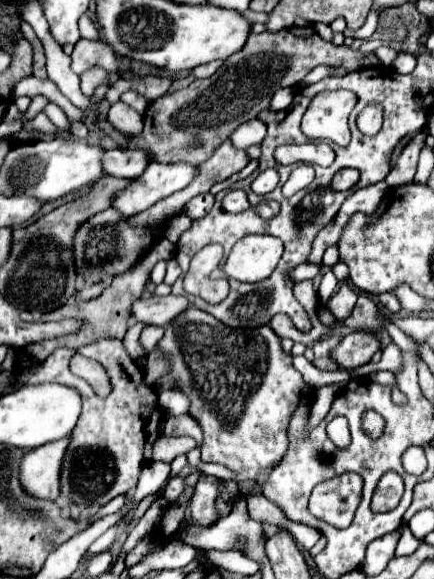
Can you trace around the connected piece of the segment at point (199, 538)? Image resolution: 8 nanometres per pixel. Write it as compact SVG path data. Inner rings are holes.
M241 497L235 501L235 509L231 515L223 521L217 521L215 525L203 527L203 525L189 525L181 533L183 543L191 547L201 549L237 549L237 543L241 547L243 557L251 559L249 555L263 551L265 553L265 533L259 521L251 519L247 513L247 501Z

